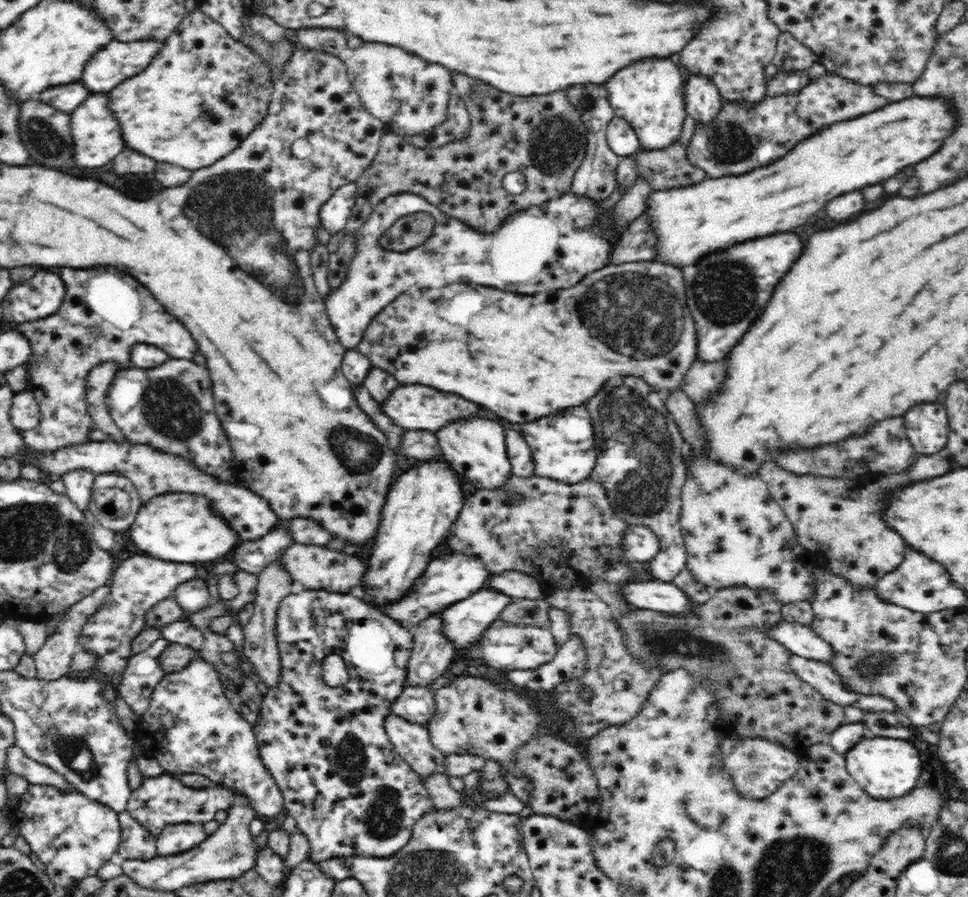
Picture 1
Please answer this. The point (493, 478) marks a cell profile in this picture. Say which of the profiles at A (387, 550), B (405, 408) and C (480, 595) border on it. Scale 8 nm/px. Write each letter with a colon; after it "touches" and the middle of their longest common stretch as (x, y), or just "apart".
A: touches (451, 467)
B: touches (453, 421)
C: apart

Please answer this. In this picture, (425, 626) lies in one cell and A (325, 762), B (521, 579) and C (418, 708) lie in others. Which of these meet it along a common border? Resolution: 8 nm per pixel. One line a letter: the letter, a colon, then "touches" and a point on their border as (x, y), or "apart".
A: touches (410, 654)
B: apart
C: touches (416, 685)

